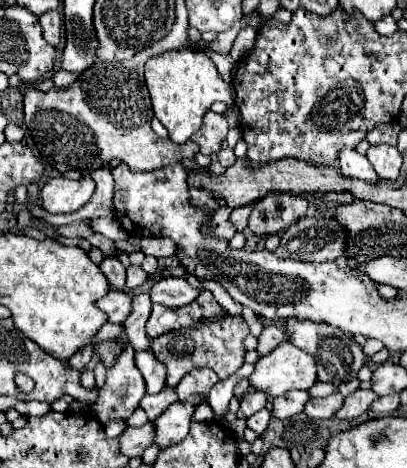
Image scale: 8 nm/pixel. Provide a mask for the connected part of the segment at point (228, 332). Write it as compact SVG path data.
M228 316L224 322L208 322L208 326L198 326L196 330L176 330L172 334L164 334L152 340L150 350L154 356L166 366L166 386L176 388L184 374L194 368L210 368L220 378L228 378L234 374L244 362L244 346L242 340L248 334L248 324L240 316Z

